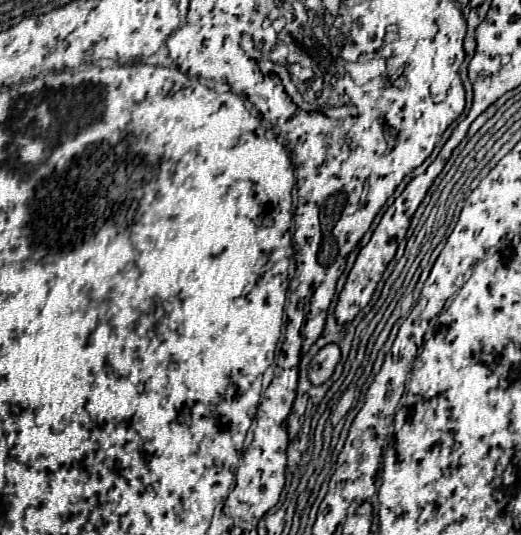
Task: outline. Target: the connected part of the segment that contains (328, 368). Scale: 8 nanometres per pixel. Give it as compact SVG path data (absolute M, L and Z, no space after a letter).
M326 345L322 347L314 359L310 361L310 367L308 367L308 377L312 381L312 385L322 385L336 369L340 361L340 349L338 345Z

